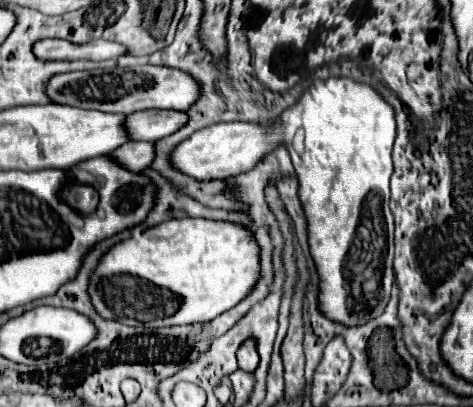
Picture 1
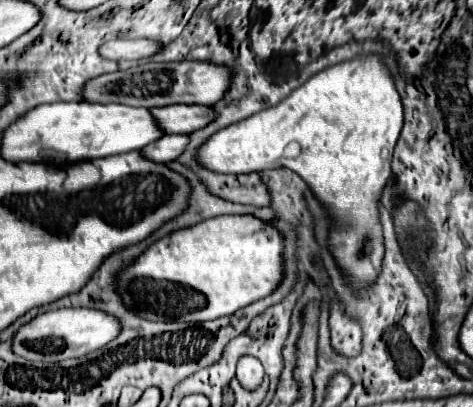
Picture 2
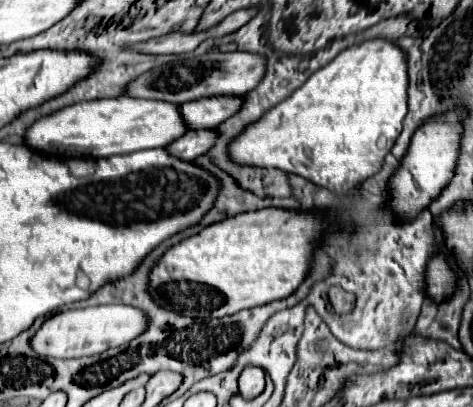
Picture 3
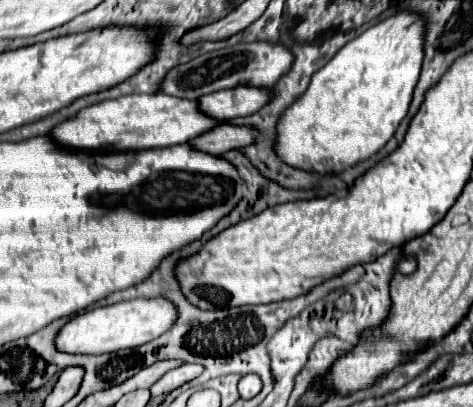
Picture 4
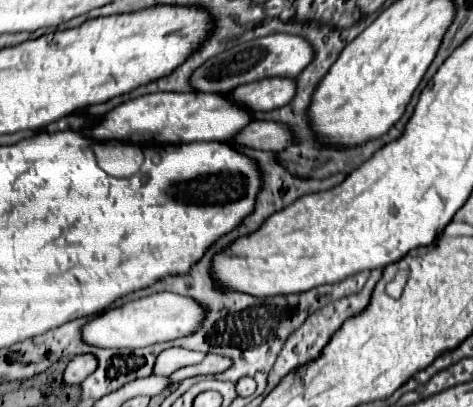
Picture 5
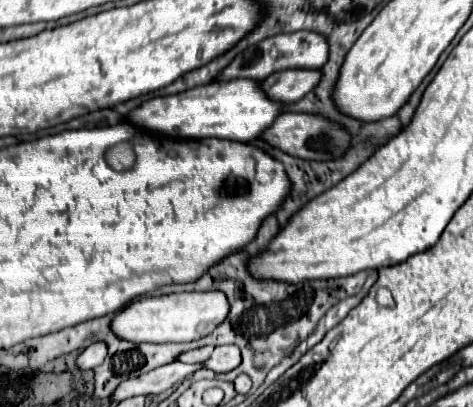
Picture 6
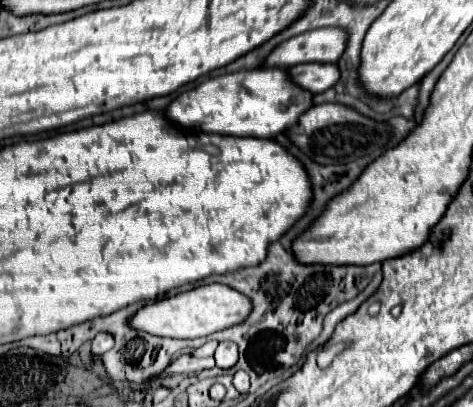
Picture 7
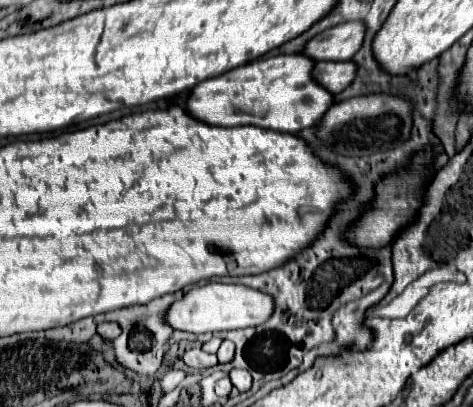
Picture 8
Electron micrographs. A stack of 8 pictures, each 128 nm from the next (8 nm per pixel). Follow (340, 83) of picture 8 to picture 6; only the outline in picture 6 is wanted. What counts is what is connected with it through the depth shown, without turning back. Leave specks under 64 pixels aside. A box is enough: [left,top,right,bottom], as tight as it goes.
[262,68,320,104]

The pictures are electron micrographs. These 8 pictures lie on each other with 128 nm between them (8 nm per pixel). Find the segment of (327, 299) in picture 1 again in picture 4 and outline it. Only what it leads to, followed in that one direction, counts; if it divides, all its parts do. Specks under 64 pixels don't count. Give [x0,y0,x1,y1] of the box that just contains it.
[276,10,424,172]

